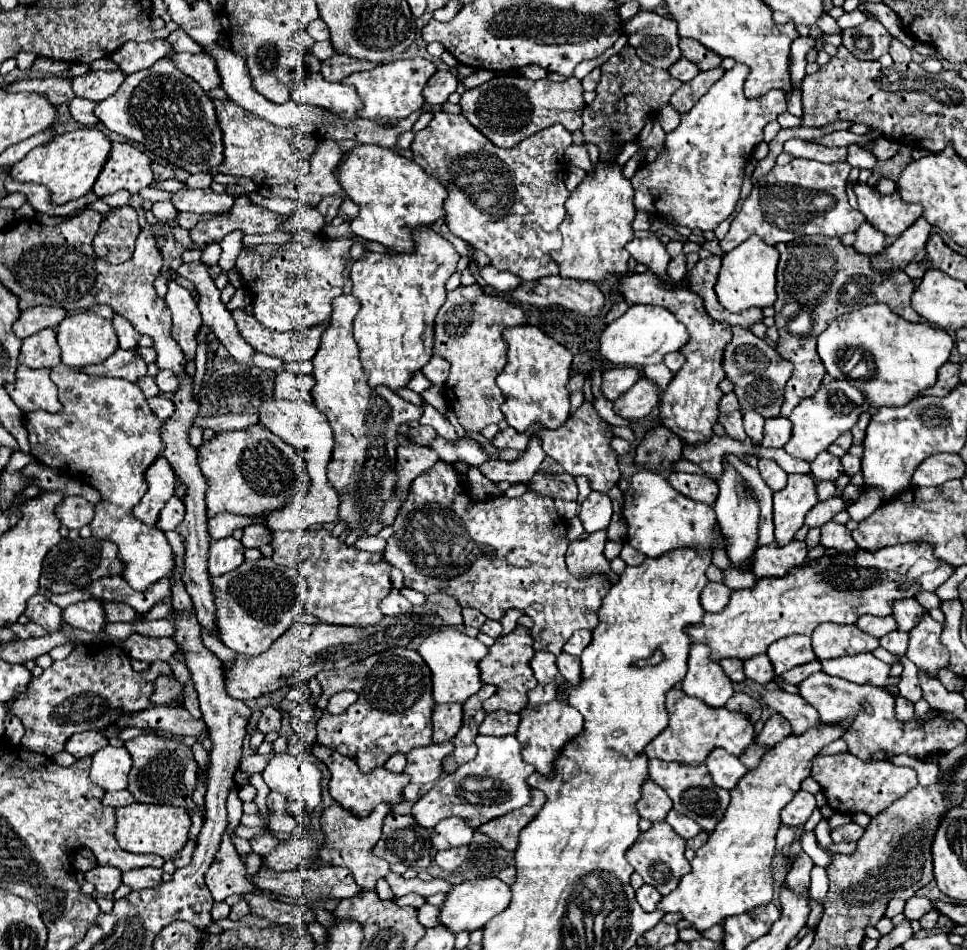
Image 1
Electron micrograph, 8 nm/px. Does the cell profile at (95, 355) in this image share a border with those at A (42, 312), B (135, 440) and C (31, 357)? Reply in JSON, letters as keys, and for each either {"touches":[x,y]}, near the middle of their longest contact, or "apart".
{"A":{"touches":[60,321]},"B":{"touches":[70,367]},"C":{"touches":[58,345]}}

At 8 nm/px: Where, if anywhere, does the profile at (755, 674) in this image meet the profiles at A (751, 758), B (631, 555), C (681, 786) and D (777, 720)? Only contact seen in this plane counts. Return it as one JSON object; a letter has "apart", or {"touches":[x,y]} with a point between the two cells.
{"A":"apart","B":"apart","C":"apart","D":"apart"}

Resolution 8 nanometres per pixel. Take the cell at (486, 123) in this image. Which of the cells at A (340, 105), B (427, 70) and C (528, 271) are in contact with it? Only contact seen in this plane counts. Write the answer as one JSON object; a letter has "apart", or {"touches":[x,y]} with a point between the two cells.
{"A":"apart","B":"apart","C":{"touches":[517,142]}}

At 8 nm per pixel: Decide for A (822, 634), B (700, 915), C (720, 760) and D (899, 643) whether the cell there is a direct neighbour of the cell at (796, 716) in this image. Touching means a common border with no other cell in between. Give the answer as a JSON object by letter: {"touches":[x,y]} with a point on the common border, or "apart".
{"A":"apart","B":{"touches":[807,731]},"C":"apart","D":"apart"}

